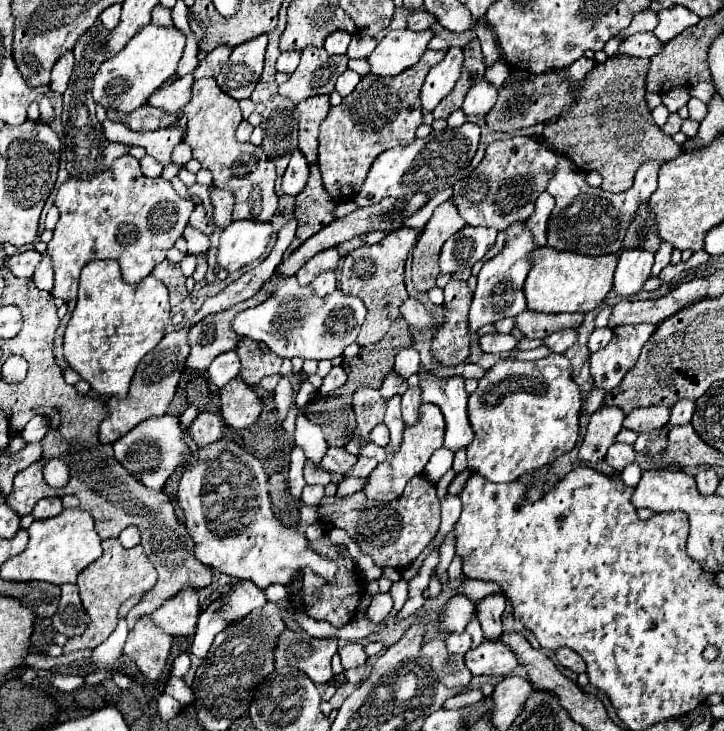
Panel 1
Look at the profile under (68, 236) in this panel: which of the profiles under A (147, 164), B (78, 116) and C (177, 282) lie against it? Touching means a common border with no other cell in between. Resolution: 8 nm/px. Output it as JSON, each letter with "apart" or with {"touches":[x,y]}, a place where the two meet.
{"A":{"touches":[144,173]},"B":{"touches":[98,173]},"C":{"touches":[156,265]}}

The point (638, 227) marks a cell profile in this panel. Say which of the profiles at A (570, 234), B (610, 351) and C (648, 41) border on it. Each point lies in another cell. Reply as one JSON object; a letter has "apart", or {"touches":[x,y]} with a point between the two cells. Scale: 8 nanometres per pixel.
{"A":{"touches":[629,223]},"B":"apart","C":"apart"}

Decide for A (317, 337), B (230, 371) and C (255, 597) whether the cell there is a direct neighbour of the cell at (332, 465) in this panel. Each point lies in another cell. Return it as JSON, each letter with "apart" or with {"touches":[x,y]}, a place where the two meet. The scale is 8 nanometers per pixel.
{"A":"apart","B":"apart","C":"apart"}

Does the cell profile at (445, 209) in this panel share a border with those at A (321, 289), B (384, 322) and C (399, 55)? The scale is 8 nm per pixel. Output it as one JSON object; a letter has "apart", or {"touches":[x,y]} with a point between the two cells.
{"A":"apart","B":{"touches":[417,240]},"C":"apart"}

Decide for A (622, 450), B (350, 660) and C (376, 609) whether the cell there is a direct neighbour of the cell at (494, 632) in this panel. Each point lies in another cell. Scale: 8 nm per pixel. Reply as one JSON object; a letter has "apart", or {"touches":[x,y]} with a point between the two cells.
{"A":"apart","B":"apart","C":"apart"}

